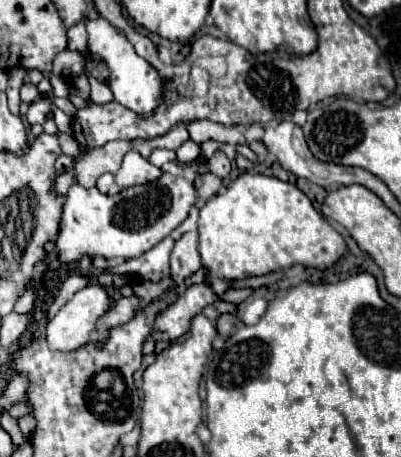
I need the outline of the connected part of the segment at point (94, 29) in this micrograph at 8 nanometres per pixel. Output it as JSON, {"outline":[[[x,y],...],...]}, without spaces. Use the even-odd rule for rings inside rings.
{"outline":[[[103,17],[95,19],[95,21],[87,21],[87,33],[89,33],[89,43],[87,49],[89,53],[95,53],[107,63],[109,67],[109,79],[107,85],[115,95],[115,101],[121,103],[123,107],[139,113],[141,117],[149,117],[155,107],[159,105],[161,99],[161,87],[163,87],[163,79],[159,77],[159,73],[155,71],[153,65],[149,65],[143,57],[139,57],[133,49],[133,45],[127,41],[127,37],[117,31],[109,21],[105,21]]]}

